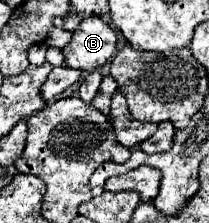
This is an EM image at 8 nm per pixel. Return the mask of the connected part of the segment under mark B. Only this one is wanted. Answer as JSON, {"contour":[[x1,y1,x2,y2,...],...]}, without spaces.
{"contour":[[89,16,77,26,73,38,63,48,65,66,93,72,115,54,115,44,113,28,99,16]]}

